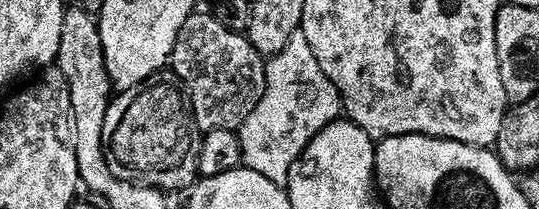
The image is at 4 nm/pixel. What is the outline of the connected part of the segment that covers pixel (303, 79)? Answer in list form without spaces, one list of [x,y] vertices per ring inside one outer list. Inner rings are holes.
[[[301,31],[288,39],[288,47],[266,61],[266,90],[252,115],[237,130],[242,148],[242,165],[272,179],[272,183],[285,186],[296,159],[334,121],[343,116],[342,96],[328,75],[316,63],[308,39]]]

